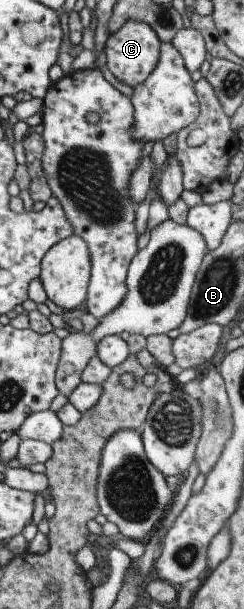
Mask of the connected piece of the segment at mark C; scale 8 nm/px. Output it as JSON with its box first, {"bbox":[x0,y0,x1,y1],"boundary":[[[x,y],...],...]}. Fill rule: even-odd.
{"bbox":[103,19,160,88],"boundary":[[[128,19],[115,33],[111,33],[106,39],[103,51],[107,56],[107,68],[110,72],[120,82],[135,88],[137,84],[144,82],[156,68],[160,47],[160,37],[147,22]]]}

